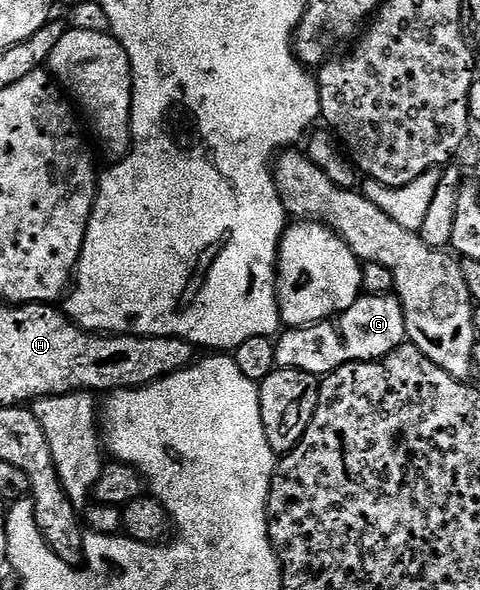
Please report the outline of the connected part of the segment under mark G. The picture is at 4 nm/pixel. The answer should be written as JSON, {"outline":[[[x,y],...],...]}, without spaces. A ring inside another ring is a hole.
{"outline":[[[367,293],[335,318],[284,330],[275,344],[275,361],[279,367],[296,367],[316,377],[326,377],[344,363],[381,359],[396,347],[404,346],[406,339],[407,326],[398,298],[391,293]]]}

